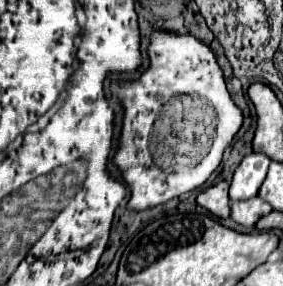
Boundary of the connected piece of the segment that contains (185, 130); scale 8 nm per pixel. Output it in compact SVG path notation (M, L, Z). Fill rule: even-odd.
M159 31L151 37L149 57L151 57L151 67L137 81L111 83L111 89L117 93L117 97L121 97L125 105L119 151L115 153L113 163L121 169L131 189L129 207L135 211L161 205L173 197L179 197L203 185L209 179L209 175L217 169L225 147L229 147L229 143L233 141L235 133L243 123L241 109L231 101L217 59L205 43L201 43L191 35L173 35ZM163 107L167 107L167 127L155 131L155 123Z

